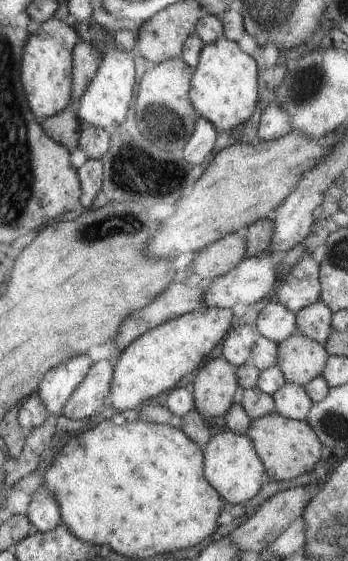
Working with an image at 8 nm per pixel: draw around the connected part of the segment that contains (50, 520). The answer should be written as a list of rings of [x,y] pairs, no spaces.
[[[39,486],[32,493],[33,501],[26,507],[25,517],[32,531],[51,531],[59,521],[59,509],[47,489]]]

